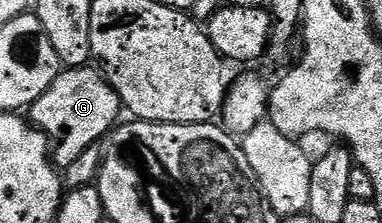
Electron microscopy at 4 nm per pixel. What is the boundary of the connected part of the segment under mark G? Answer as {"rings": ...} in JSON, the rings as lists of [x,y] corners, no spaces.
{"rings":[[[96,67],[65,68],[58,72],[55,82],[28,109],[27,116],[34,128],[40,128],[49,138],[51,155],[58,169],[65,169],[92,144],[104,141],[118,123],[117,111],[123,105],[117,91],[105,83]]]}

